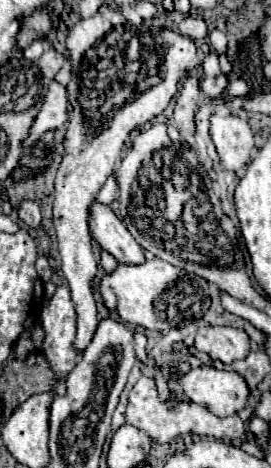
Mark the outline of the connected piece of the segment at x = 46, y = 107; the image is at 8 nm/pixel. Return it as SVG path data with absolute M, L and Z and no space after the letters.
M51 82L47 96L43 100L43 106L41 106L33 126L29 128L27 138L21 142L23 152L29 154L29 150L39 144L43 132L55 130L57 126L63 126L65 122L67 122L67 90L61 84Z

